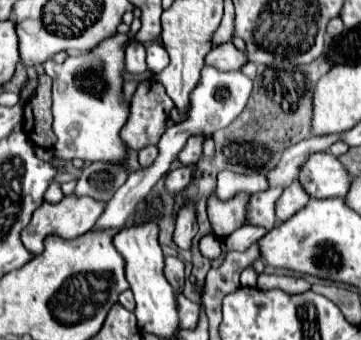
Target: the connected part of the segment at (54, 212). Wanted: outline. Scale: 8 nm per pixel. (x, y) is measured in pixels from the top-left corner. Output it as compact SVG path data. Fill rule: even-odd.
M68 195L64 197L60 203L42 203L40 209L36 209L36 213L32 215L30 225L22 231L22 243L26 245L26 249L34 255L40 255L44 251L44 237L56 233L62 235L66 239L74 239L78 235L84 235L92 229L92 225L96 225L100 213L104 213L104 205L102 201L96 201L92 197L76 197L76 195Z

